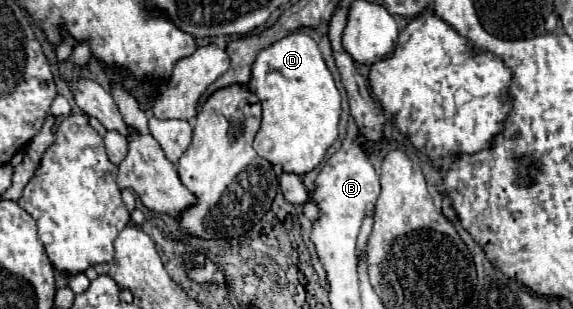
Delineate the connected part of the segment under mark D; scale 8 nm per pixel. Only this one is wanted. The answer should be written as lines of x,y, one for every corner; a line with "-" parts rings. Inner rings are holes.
293,32
263,48
253,64
249,90
261,102
269,102
263,108
261,128
253,142
255,152
271,164
279,164
285,172
299,176
319,166
339,136
341,94
315,40
303,32

